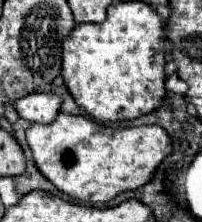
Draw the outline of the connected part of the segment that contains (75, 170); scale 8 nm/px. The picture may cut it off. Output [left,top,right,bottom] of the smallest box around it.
[27,113,173,203]

